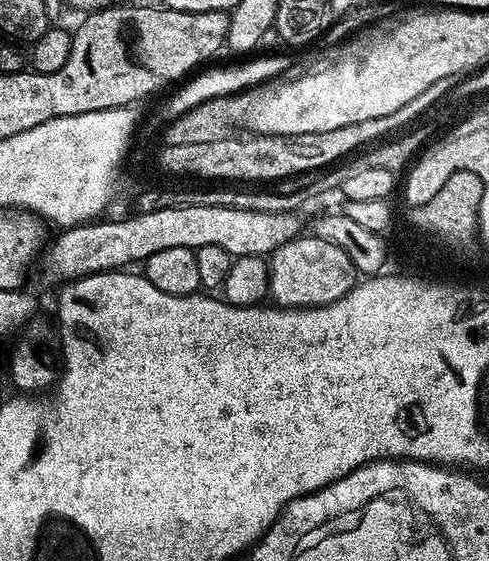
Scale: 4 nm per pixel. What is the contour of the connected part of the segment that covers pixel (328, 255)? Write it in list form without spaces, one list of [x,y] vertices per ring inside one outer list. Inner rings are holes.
[[[298,236],[283,244],[273,251],[268,264],[268,297],[278,307],[290,310],[331,304],[342,298],[359,278],[356,268],[351,264],[351,256],[347,256],[343,248],[312,236]]]

